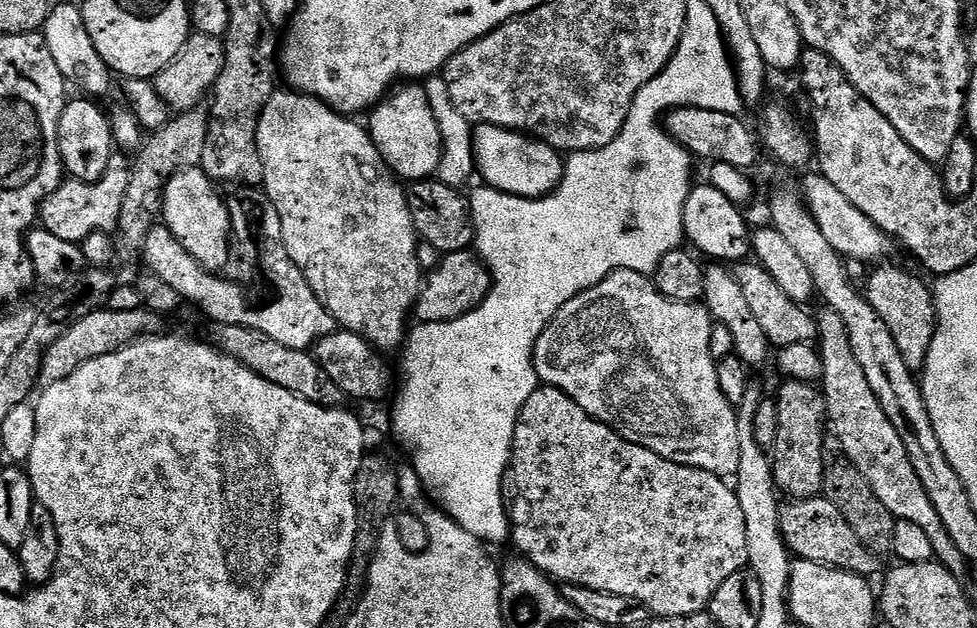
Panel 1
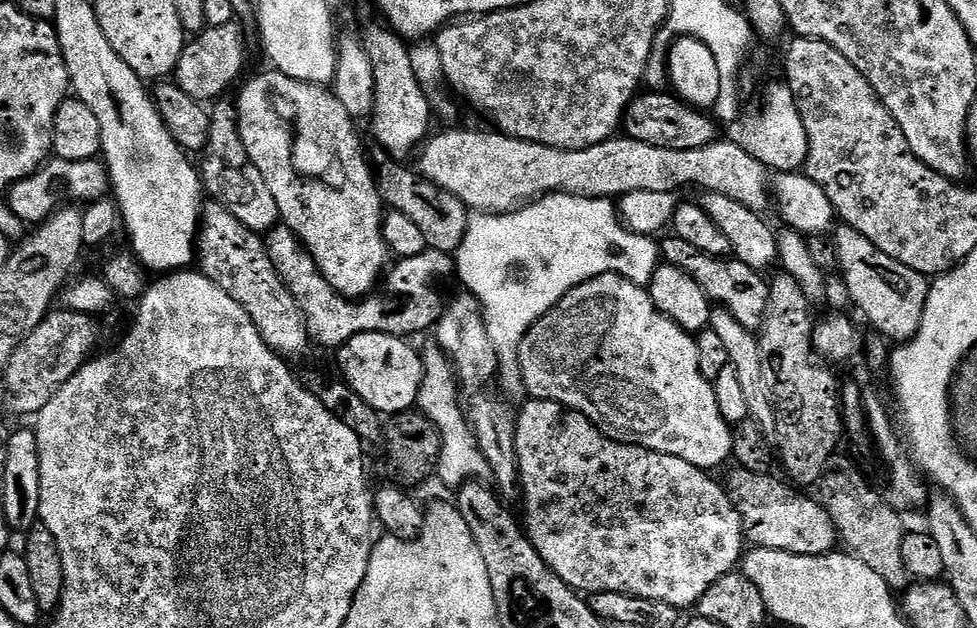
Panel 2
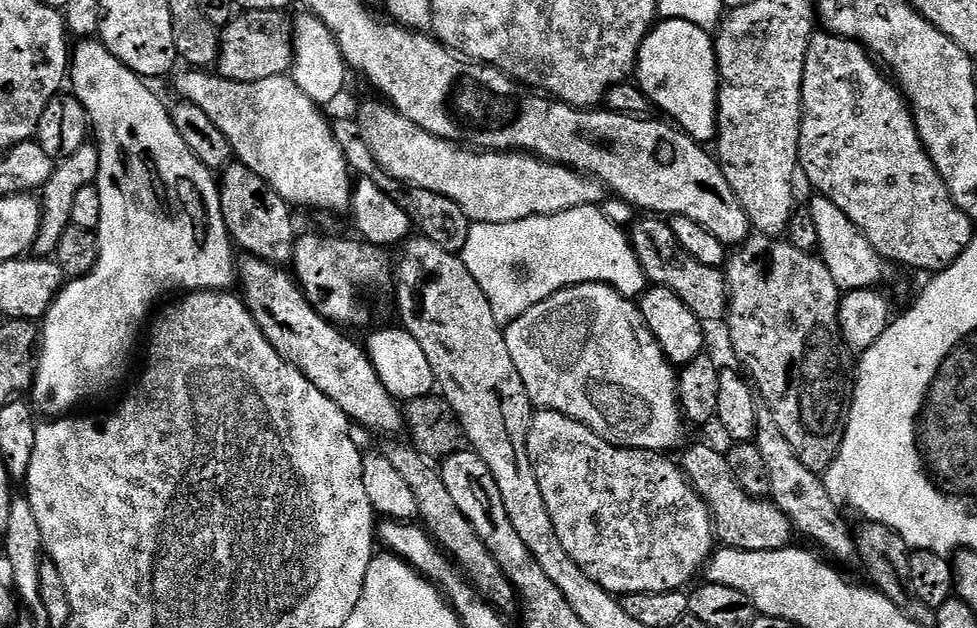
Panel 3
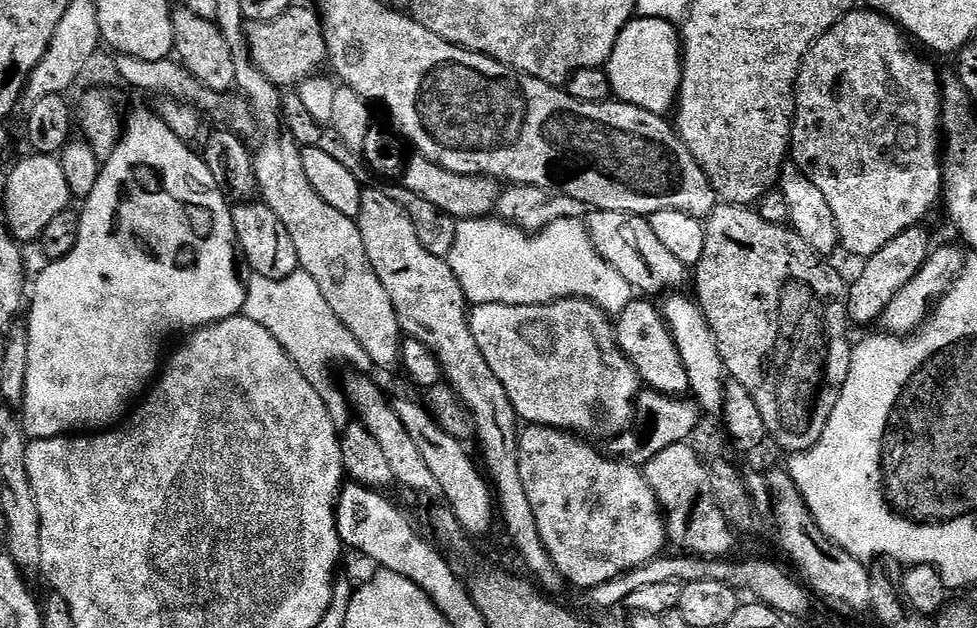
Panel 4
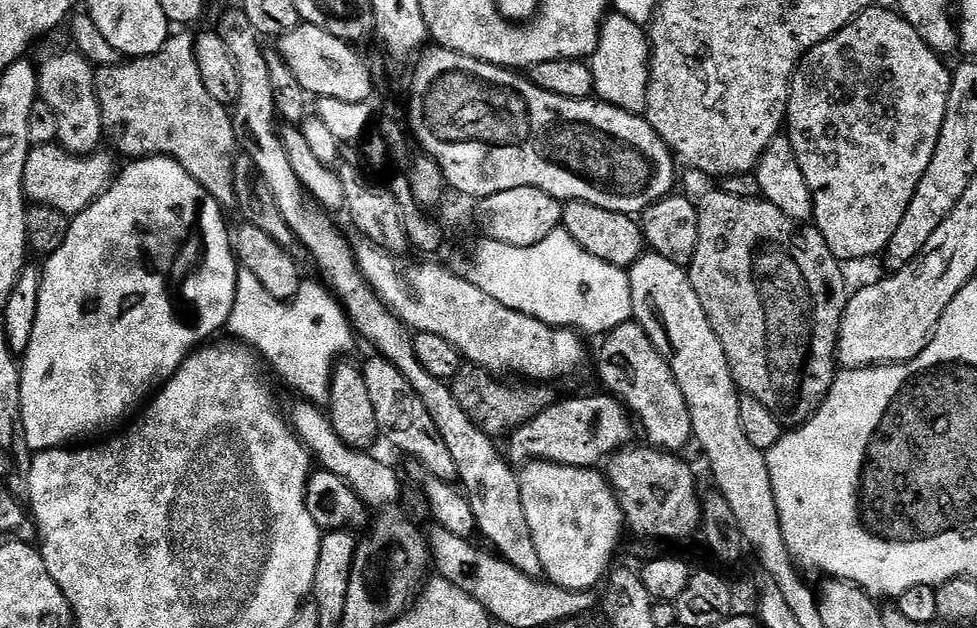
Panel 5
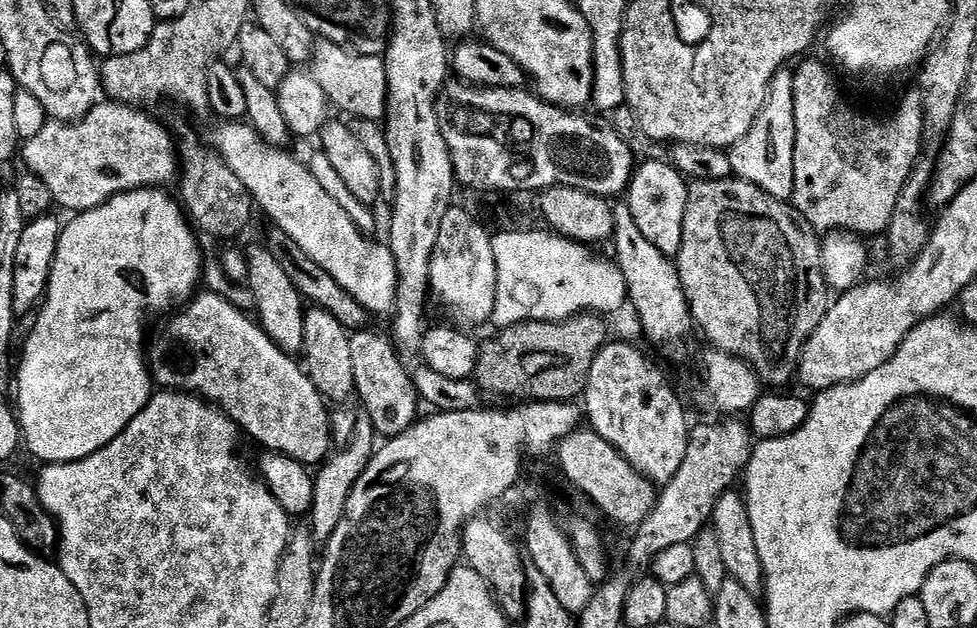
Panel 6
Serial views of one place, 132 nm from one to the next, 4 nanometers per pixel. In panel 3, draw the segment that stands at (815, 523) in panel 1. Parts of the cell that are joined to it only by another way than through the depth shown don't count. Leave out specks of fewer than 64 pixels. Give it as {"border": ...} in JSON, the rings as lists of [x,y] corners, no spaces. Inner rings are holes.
{"border":[[[708,444],[686,448],[683,449],[685,452],[682,459],[684,477],[703,498],[712,516],[715,539],[723,547],[737,548],[743,552],[773,552],[793,543],[794,529],[786,514],[782,514],[782,510],[771,499],[743,492],[730,474],[728,457],[723,451],[719,452]]]}

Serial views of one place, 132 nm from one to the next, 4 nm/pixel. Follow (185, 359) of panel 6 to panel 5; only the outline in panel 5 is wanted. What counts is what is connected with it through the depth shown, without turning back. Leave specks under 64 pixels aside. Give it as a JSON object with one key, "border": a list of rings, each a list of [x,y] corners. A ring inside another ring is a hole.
{"border":[[[309,402],[300,405],[290,412],[290,423],[304,447],[312,453],[315,463],[323,471],[334,474],[354,490],[354,494],[364,505],[372,510],[383,510],[400,496],[400,476],[384,460],[372,456],[371,451],[351,448],[342,442],[342,438],[332,429],[332,417],[323,407]]]}

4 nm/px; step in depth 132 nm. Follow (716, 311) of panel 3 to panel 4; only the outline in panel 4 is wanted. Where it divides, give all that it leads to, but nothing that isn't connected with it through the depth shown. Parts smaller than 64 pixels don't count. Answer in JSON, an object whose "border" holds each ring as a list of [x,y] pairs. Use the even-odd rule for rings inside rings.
{"border":[[[592,210],[587,216],[586,227],[590,242],[601,258],[614,266],[614,270],[618,270],[618,274],[622,274],[622,278],[626,278],[626,282],[630,282],[630,286],[637,293],[656,298],[656,295],[659,297],[661,294],[672,294],[683,289],[680,287],[687,280],[689,283],[689,268],[678,262],[678,258],[674,258],[670,250],[666,250],[666,245],[654,234],[647,216],[618,210]]]}

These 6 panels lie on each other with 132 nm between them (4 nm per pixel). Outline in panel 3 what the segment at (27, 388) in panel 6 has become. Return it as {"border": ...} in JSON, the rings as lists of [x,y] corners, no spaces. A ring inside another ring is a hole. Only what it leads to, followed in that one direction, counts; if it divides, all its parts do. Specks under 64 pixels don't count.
{"border":[[[84,38],[80,44],[70,52],[70,92],[82,102],[82,106],[88,112],[88,119],[94,129],[94,140],[100,149],[100,169],[96,175],[94,187],[98,190],[98,198],[102,202],[102,214],[95,226],[96,245],[99,254],[96,255],[96,264],[84,276],[69,279],[64,289],[56,295],[55,302],[42,321],[44,327],[44,341],[38,344],[38,359],[36,360],[36,378],[30,389],[30,400],[35,411],[44,418],[63,418],[75,413],[79,404],[92,400],[95,396],[104,396],[124,375],[128,372],[128,363],[132,360],[132,351],[136,348],[136,339],[140,336],[140,327],[148,316],[148,311],[163,298],[167,292],[219,292],[233,287],[238,276],[238,260],[232,257],[234,245],[232,236],[228,232],[226,222],[222,218],[222,206],[220,205],[220,189],[215,175],[203,164],[194,158],[190,146],[182,142],[182,134],[174,130],[172,113],[164,104],[147,88],[145,81],[136,72],[131,72],[110,50],[101,44],[99,39]]]}

